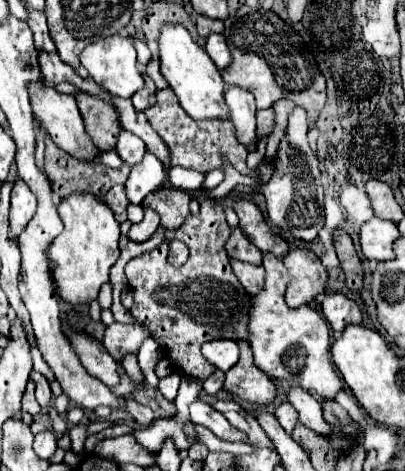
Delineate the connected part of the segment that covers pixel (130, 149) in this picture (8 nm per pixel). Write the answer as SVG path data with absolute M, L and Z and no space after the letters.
M122 131L116 151L118 151L118 155L122 157L124 163L138 165L142 161L144 153L146 153L146 145L140 141L140 137L136 137L136 135L128 133L128 131Z

